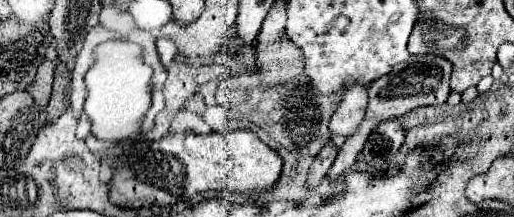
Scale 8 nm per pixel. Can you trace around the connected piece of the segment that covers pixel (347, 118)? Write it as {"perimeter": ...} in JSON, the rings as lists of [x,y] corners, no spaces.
{"perimeter":[[[365,84],[349,86],[335,114],[331,116],[331,122],[329,122],[331,134],[341,134],[341,136],[355,134],[357,126],[365,116],[365,108],[367,108],[367,86]]]}

